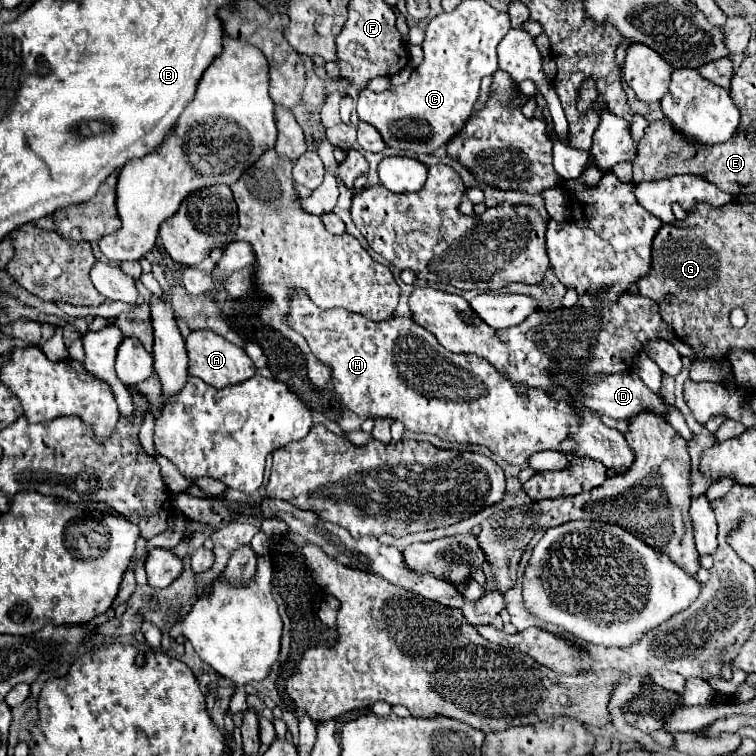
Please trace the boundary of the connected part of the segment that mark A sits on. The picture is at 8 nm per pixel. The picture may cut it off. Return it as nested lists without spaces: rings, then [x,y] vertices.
[[[212,330],[190,332],[186,338],[186,350],[188,350],[188,358],[190,358],[190,366],[188,366],[190,376],[204,380],[206,384],[210,384],[218,390],[224,386],[230,386],[230,384],[240,384],[256,374],[256,366],[248,358],[248,354],[240,346],[224,340],[220,334],[212,332]]]

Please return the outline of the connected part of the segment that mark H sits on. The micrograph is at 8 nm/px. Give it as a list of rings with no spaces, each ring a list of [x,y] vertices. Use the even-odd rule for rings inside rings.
[[[298,288],[290,294],[288,308],[290,328],[300,332],[314,356],[332,370],[334,394],[362,418],[400,420],[412,432],[434,434],[448,442],[480,444],[510,464],[524,464],[528,456],[542,450],[590,456],[616,472],[624,472],[634,460],[624,436],[604,426],[598,414],[584,408],[580,420],[572,404],[556,402],[542,390],[518,394],[510,382],[504,386],[504,376],[486,360],[448,352],[412,318],[372,322],[342,308],[322,310]]]

